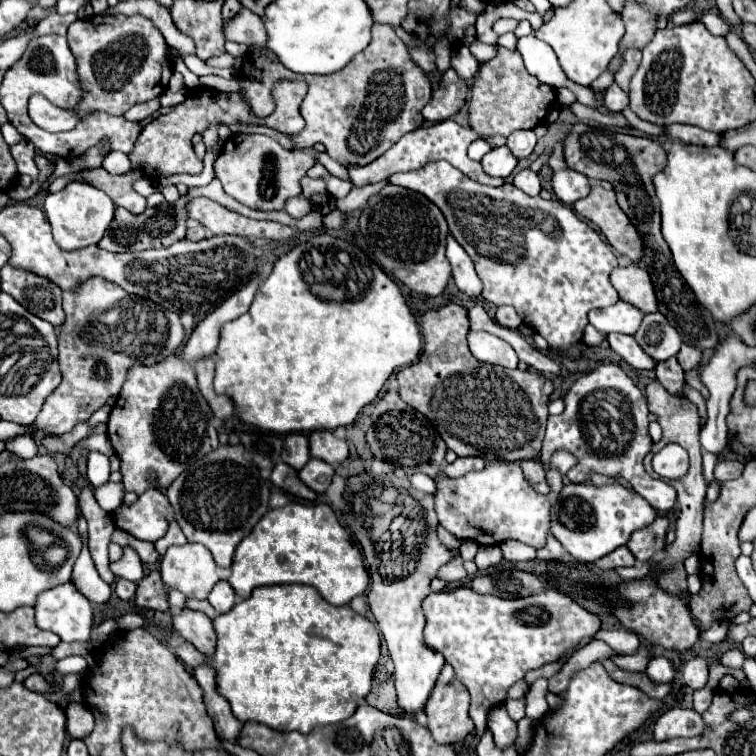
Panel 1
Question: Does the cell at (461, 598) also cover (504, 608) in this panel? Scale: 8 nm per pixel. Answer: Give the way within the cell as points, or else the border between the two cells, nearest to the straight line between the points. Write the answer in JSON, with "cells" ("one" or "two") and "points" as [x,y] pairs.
{"cells":"one","points":[[483,599]]}

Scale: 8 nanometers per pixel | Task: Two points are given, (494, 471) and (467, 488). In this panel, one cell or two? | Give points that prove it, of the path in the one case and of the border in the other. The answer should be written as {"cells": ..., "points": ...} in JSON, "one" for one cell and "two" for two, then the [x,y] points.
{"cells":"one","points":[[480,479]]}

